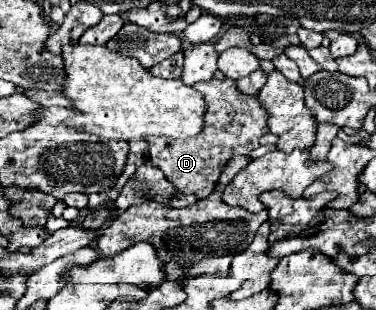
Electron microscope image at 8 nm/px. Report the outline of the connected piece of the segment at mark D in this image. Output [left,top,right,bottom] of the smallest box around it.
[150,79,268,199]

